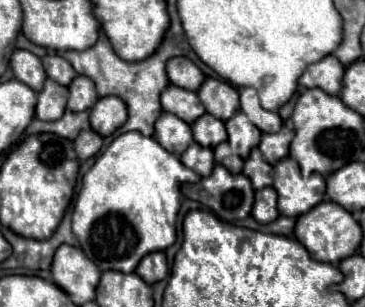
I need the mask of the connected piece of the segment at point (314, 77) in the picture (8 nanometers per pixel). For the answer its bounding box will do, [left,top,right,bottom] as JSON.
[298,55,342,95]

